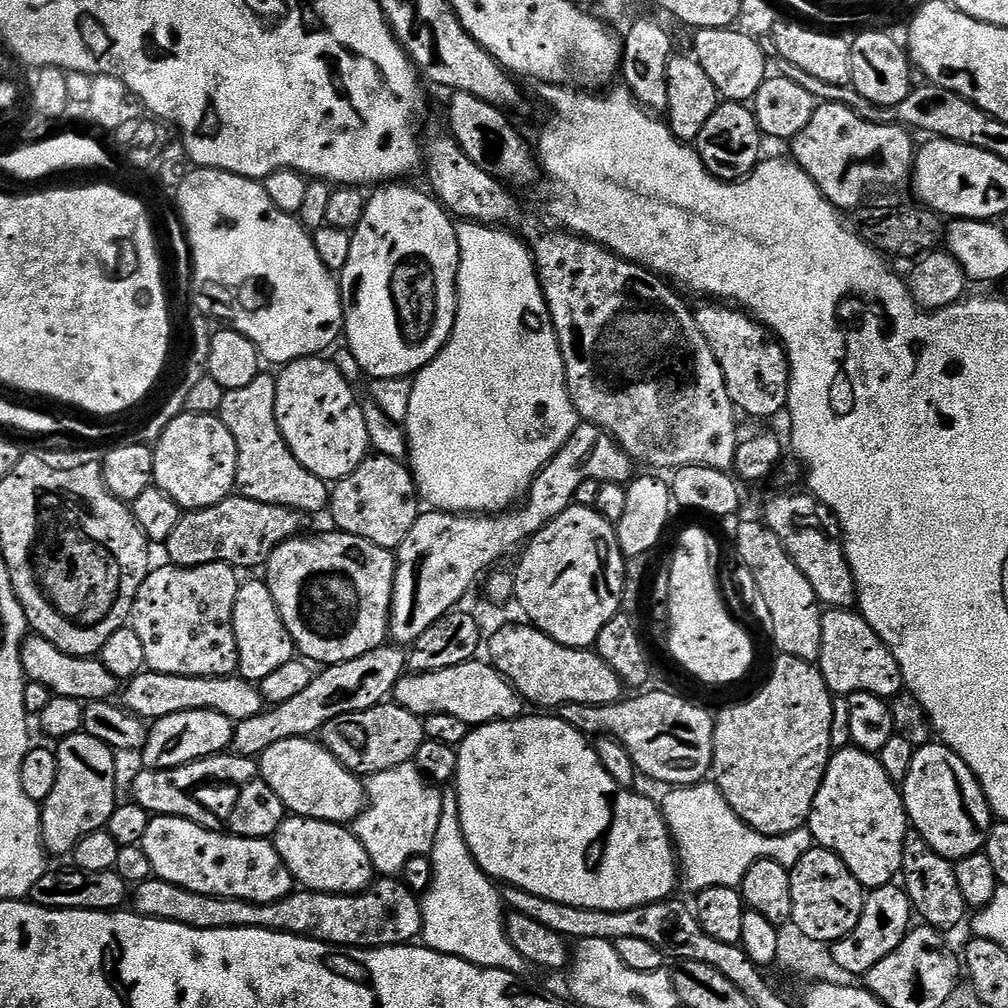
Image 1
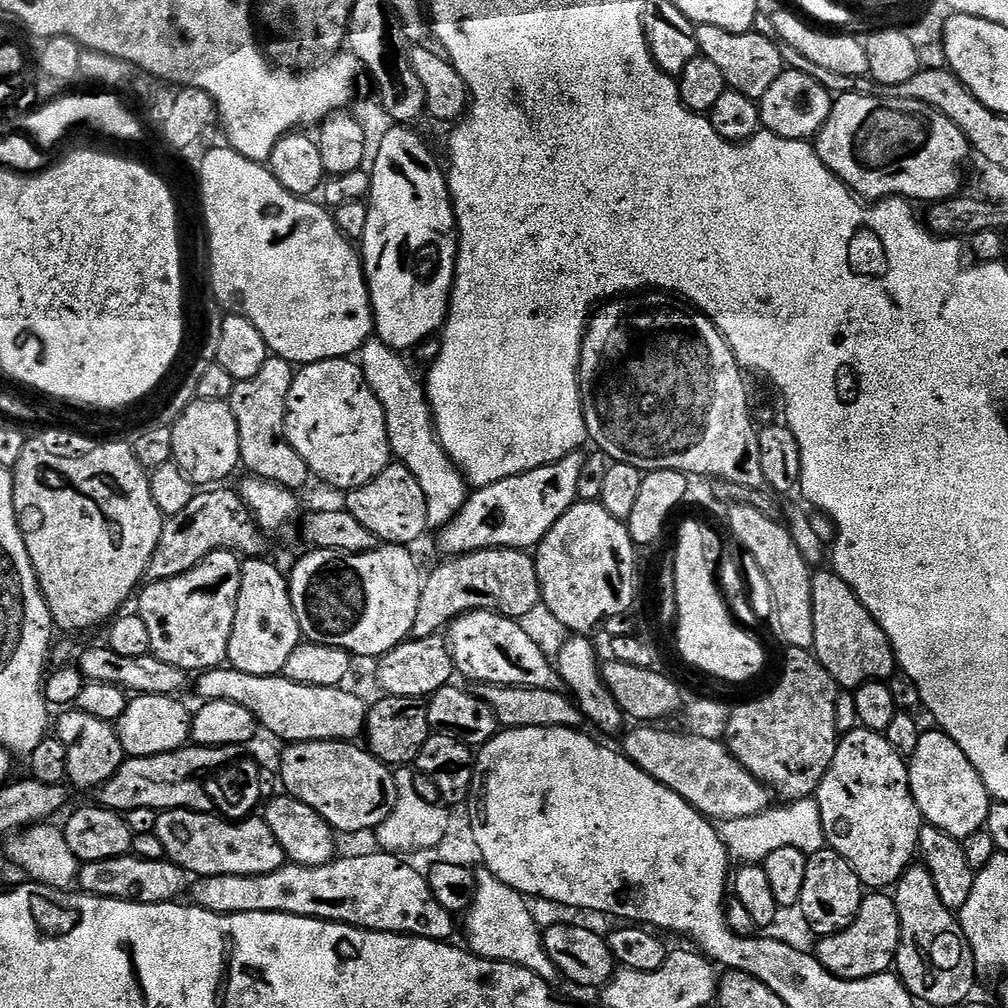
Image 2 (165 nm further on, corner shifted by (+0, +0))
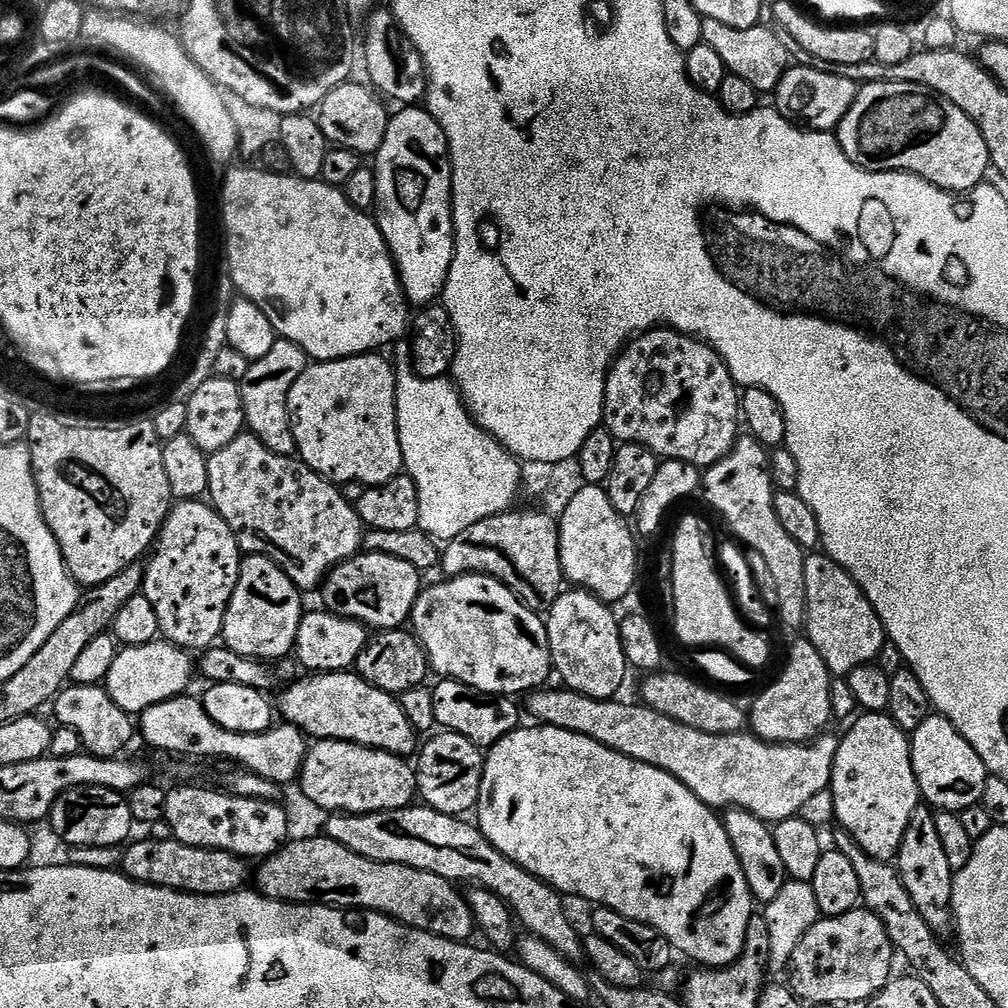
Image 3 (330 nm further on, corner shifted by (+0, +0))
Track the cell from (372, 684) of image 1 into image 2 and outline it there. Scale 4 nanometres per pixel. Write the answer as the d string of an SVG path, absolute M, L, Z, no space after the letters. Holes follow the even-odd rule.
M487 548L453 556L423 577L411 639L443 633L453 620L466 612L493 609L503 616L519 618L542 603L536 561L518 548Z

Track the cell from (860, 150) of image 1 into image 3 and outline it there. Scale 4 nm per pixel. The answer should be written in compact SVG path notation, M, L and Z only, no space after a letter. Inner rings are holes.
M874 82L863 85L856 93L854 106L850 106L834 135L846 158L859 168L865 168L867 172L912 172L943 192L970 194L985 183L987 176L984 175L990 172L992 156L988 152L986 138L982 138L982 130L978 130L978 126L970 122L954 102L921 84Z

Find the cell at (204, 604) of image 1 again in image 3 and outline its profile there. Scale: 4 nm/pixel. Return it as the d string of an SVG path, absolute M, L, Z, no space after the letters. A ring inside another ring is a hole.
M182 500L173 503L160 535L156 537L152 561L143 569L142 594L158 614L161 637L177 648L200 654L213 647L223 637L224 619L240 577L242 553L234 530L221 518L211 503L204 500Z

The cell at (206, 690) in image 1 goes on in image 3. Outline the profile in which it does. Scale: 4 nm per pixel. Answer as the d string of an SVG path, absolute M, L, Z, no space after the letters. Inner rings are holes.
M352 670L305 675L279 693L278 712L305 737L317 741L341 740L361 744L363 748L378 748L401 758L411 757L411 752L413 755L418 748L418 733L404 704L393 693L378 690Z

